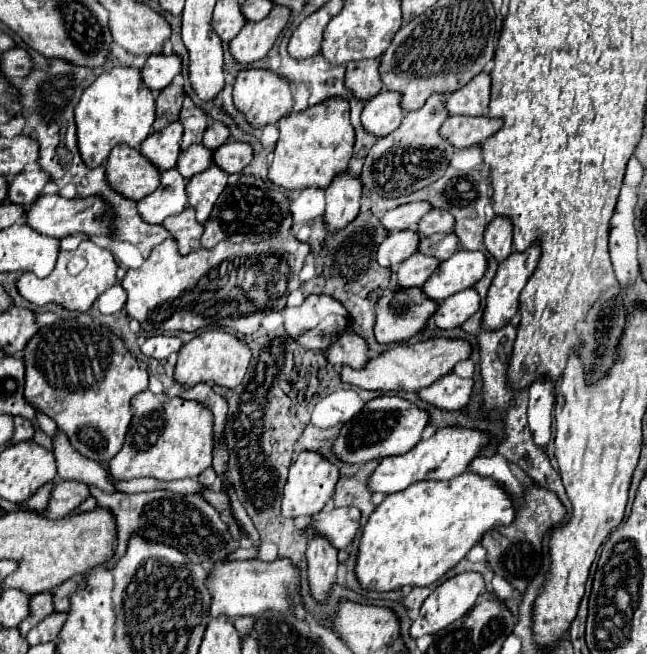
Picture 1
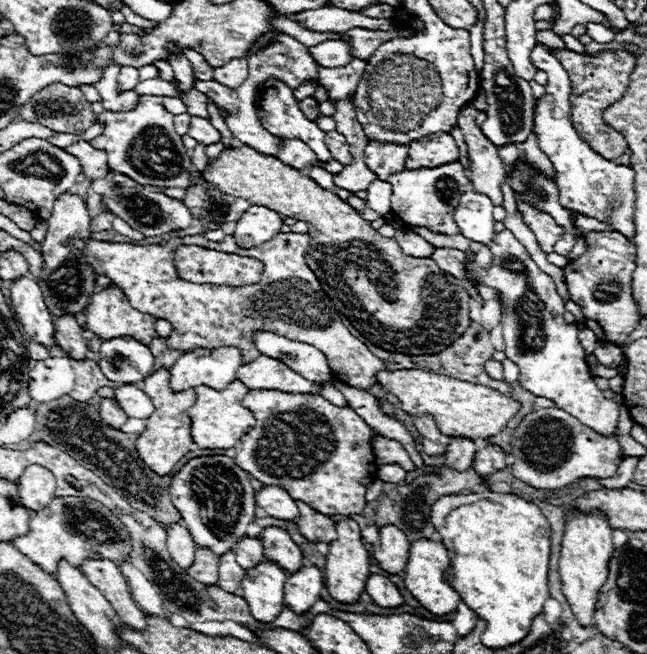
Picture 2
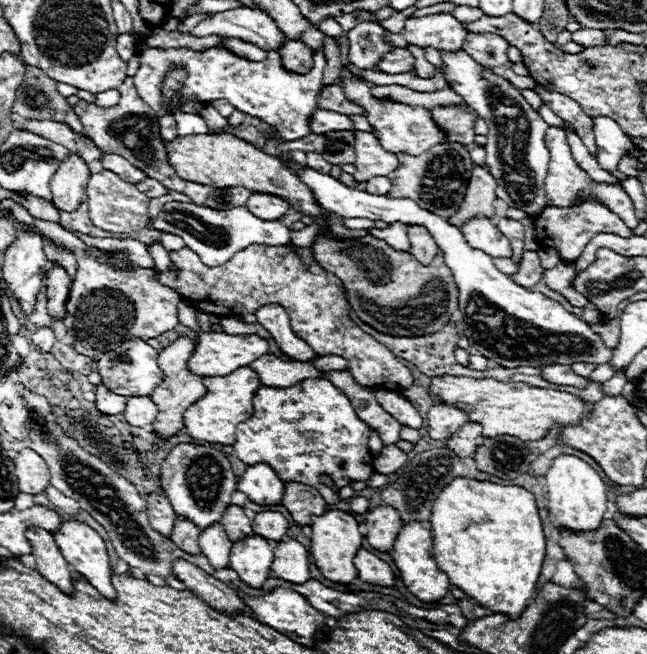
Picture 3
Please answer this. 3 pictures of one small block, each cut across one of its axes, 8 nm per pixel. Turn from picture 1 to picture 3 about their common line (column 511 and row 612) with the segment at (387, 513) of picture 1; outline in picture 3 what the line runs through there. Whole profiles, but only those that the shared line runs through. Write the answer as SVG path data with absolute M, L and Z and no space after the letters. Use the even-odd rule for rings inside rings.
M456 478L434 500L430 524L438 568L468 598L510 620L530 606L546 554L546 538L536 500L528 490Z

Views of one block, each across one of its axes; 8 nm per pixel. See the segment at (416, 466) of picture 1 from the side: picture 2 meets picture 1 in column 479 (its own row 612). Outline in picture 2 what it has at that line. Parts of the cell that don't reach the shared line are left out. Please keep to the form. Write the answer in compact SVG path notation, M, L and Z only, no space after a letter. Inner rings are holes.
M418 540L418 542L410 544L410 556L408 556L408 564L406 564L406 570L404 570L404 584L410 590L410 594L428 612L432 612L436 616L452 614L462 604L462 596L446 580L446 570L448 568L450 568L450 558L448 558L448 550L444 548L442 542Z

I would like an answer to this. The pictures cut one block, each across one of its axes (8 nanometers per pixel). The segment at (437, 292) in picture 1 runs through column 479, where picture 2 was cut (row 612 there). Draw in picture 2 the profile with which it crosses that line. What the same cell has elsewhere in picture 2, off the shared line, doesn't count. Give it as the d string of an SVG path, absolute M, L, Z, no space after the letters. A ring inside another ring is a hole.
M262 562L246 572L246 578L240 584L240 594L250 604L250 612L258 622L268 626L282 612L284 582L286 572L274 562Z

